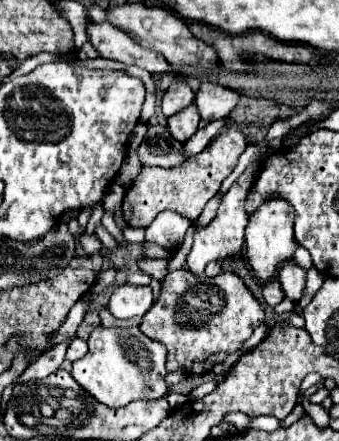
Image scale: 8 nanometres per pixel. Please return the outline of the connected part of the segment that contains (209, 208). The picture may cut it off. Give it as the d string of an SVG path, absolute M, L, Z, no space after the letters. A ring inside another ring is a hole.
M216 194L214 198L210 198L210 200L208 200L208 204L206 204L206 206L204 206L204 210L202 210L202 214L200 214L200 216L196 218L196 222L194 222L196 230L200 230L204 224L210 224L210 222L214 220L214 216L216 216L216 208L218 208L220 200L222 200L222 196L220 196L220 194Z

